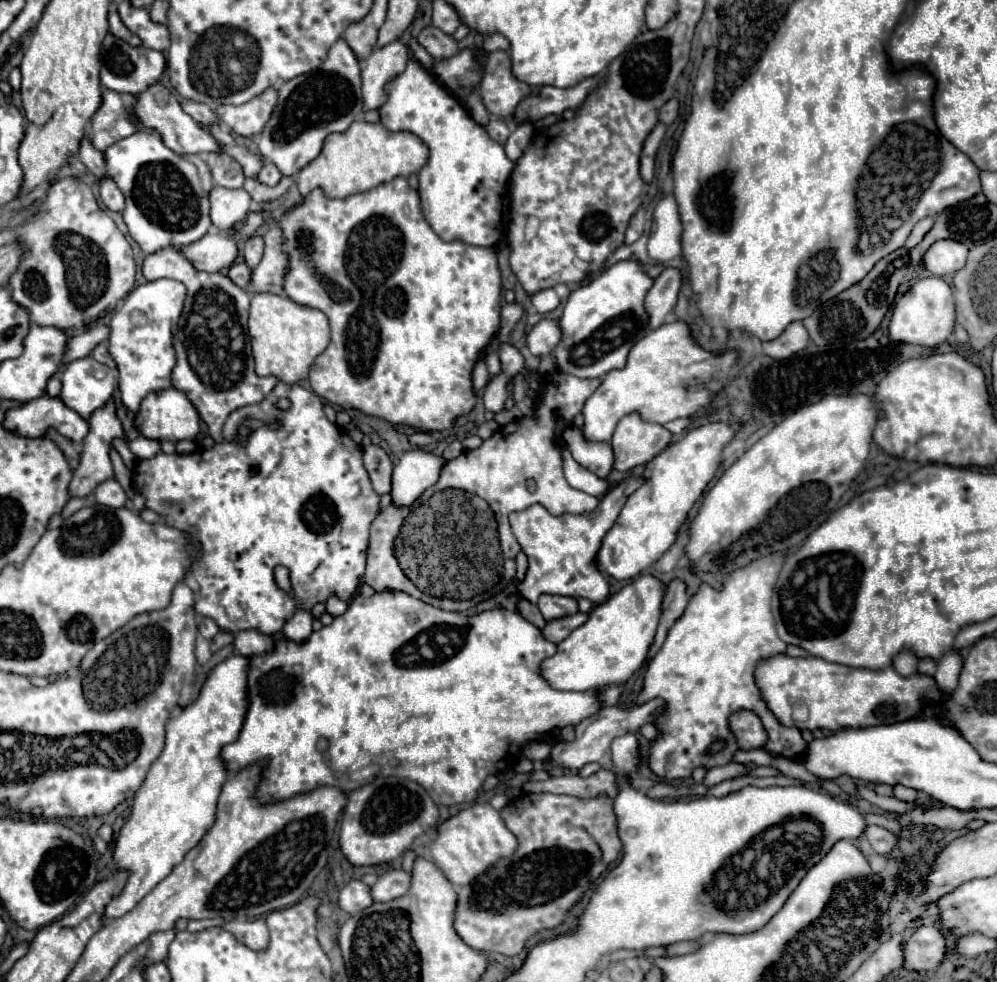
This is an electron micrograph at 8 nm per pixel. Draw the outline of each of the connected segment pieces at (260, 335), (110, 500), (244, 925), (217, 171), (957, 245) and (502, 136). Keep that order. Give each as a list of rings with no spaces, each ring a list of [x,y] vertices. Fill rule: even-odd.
[[[252,295],[252,305],[250,305],[250,319],[248,319],[248,333],[252,337],[252,353],[256,361],[256,373],[258,375],[274,375],[284,383],[300,383],[302,379],[308,377],[310,365],[314,359],[328,347],[330,343],[330,329],[328,329],[328,319],[322,311],[298,305],[286,295]]]
[[[108,479],[108,481],[100,483],[96,487],[94,495],[96,495],[96,501],[100,505],[106,505],[106,507],[112,507],[112,509],[124,507],[124,503],[126,503],[126,493],[116,479]]]
[[[256,919],[256,921],[230,921],[224,925],[226,931],[234,933],[234,937],[244,943],[246,947],[250,947],[252,951],[262,951],[264,947],[268,947],[268,927],[264,919]]]
[[[214,155],[210,161],[210,171],[212,171],[212,179],[216,185],[220,187],[228,187],[228,189],[240,189],[246,181],[242,167],[238,161],[234,161],[228,155]]]
[[[940,239],[924,253],[924,267],[932,275],[952,275],[964,267],[968,247],[954,239]]]
[[[490,119],[486,131],[488,131],[488,135],[490,135],[492,139],[496,139],[500,145],[504,145],[506,139],[510,137],[510,127],[508,127],[508,123],[504,123],[502,119]]]

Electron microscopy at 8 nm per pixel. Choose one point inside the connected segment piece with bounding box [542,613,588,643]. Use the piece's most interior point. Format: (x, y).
(557, 630)

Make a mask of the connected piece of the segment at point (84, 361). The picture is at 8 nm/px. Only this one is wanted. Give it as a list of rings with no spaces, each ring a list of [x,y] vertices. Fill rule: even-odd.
[[[82,357],[68,363],[66,371],[60,375],[62,393],[60,399],[74,409],[80,417],[90,419],[90,415],[104,407],[116,389],[116,369],[96,363],[92,357]]]

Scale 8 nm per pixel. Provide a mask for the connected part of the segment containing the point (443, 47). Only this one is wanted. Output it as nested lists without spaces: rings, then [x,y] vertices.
[[[428,25],[420,31],[418,35],[418,41],[420,45],[436,59],[446,59],[446,57],[452,57],[458,53],[458,43],[452,35],[446,35],[444,31],[440,31],[438,27],[434,25]]]

